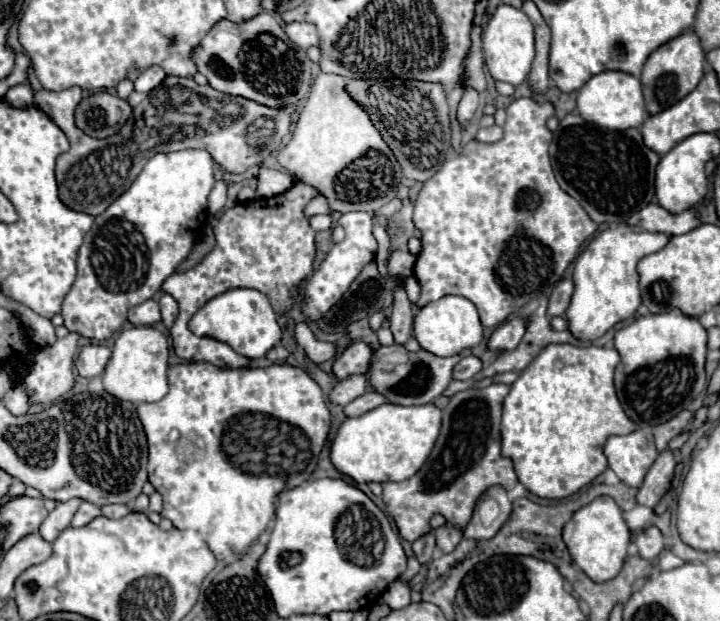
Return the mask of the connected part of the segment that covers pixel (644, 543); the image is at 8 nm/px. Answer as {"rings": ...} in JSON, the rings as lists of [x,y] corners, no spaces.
{"rings":[[[646,528],[638,538],[636,538],[636,546],[638,546],[638,554],[646,560],[656,558],[662,550],[664,550],[664,538],[660,534],[658,528]]]}

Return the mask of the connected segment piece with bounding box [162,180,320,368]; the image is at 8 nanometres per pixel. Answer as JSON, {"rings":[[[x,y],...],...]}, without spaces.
{"rings":[[[296,180],[284,194],[264,198],[260,202],[256,200],[252,204],[234,204],[214,226],[214,250],[192,270],[172,274],[164,280],[162,290],[170,294],[180,306],[180,314],[170,330],[174,352],[180,358],[188,362],[210,362],[220,368],[242,368],[248,364],[248,358],[236,354],[228,344],[208,336],[196,336],[188,328],[188,322],[208,300],[232,288],[256,288],[270,298],[276,314],[288,312],[294,304],[294,298],[290,296],[292,290],[296,290],[314,272],[316,230],[310,226],[310,220],[304,214],[304,206],[316,196],[320,196],[320,192],[314,186]]]}

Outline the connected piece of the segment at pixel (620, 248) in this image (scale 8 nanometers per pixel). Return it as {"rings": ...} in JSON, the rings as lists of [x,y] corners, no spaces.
{"rings":[[[616,226],[614,230],[608,228],[594,236],[584,252],[578,254],[572,272],[574,294],[564,318],[568,320],[568,330],[574,338],[582,342],[596,340],[604,336],[614,324],[634,316],[636,308],[640,306],[636,264],[640,258],[664,248],[666,242],[666,234],[634,232],[630,226]]]}

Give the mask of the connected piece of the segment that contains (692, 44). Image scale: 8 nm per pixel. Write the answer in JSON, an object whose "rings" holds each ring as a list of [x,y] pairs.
{"rings":[[[686,30],[680,36],[668,40],[660,48],[656,48],[648,56],[642,76],[640,76],[648,114],[658,114],[666,106],[672,106],[674,102],[682,100],[686,94],[690,94],[690,90],[694,90],[694,86],[698,86],[702,74],[704,74],[704,50],[702,50],[700,38],[694,34],[694,30]]]}

